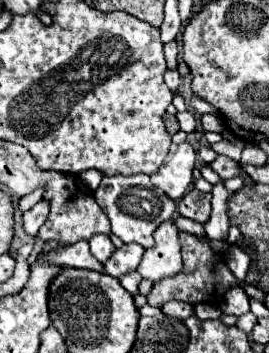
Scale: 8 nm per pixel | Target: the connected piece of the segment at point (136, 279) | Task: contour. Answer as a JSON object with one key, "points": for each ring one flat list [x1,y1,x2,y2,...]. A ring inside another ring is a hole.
{"points":[[131,272,131,276,121,276,119,282,121,282,133,296,139,294,139,282,141,282,141,276,139,276,137,272]]}

